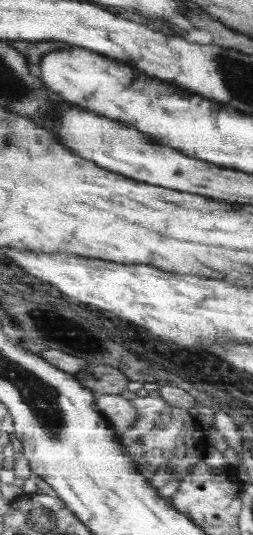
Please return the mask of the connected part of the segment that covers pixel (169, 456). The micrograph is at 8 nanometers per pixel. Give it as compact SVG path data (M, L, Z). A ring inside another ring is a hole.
M160 394L137 396L132 401L138 407L141 418L129 432L123 434L126 451L138 461L142 474L145 474L154 486L162 488L174 477L184 480L209 454L204 428L188 409L170 404Z

